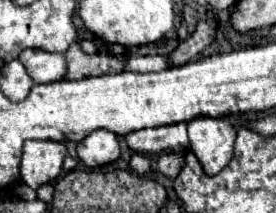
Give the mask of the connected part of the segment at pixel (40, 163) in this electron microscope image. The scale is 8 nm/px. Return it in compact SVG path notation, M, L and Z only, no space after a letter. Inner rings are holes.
M26 141L20 165L22 181L32 189L52 183L62 173L66 155L66 145L60 141Z

